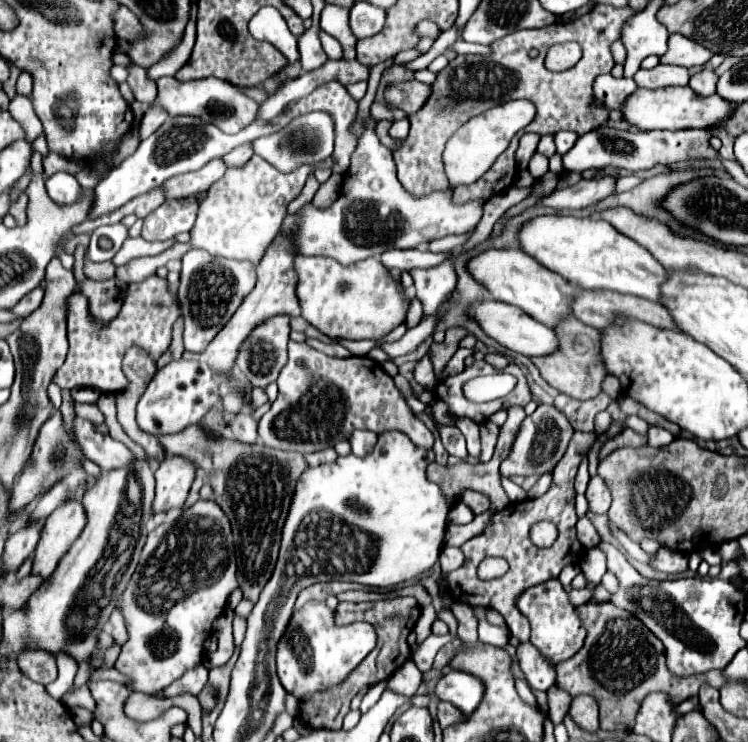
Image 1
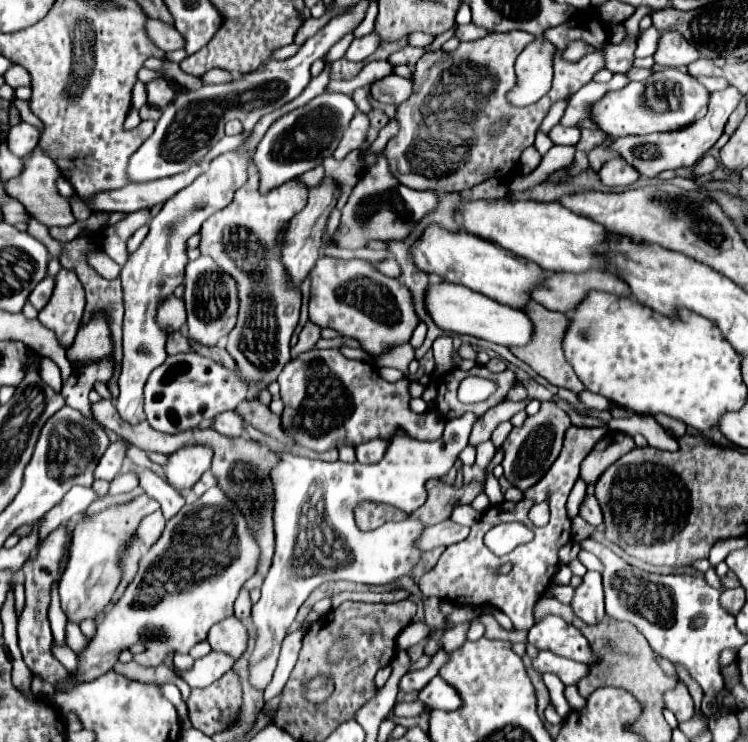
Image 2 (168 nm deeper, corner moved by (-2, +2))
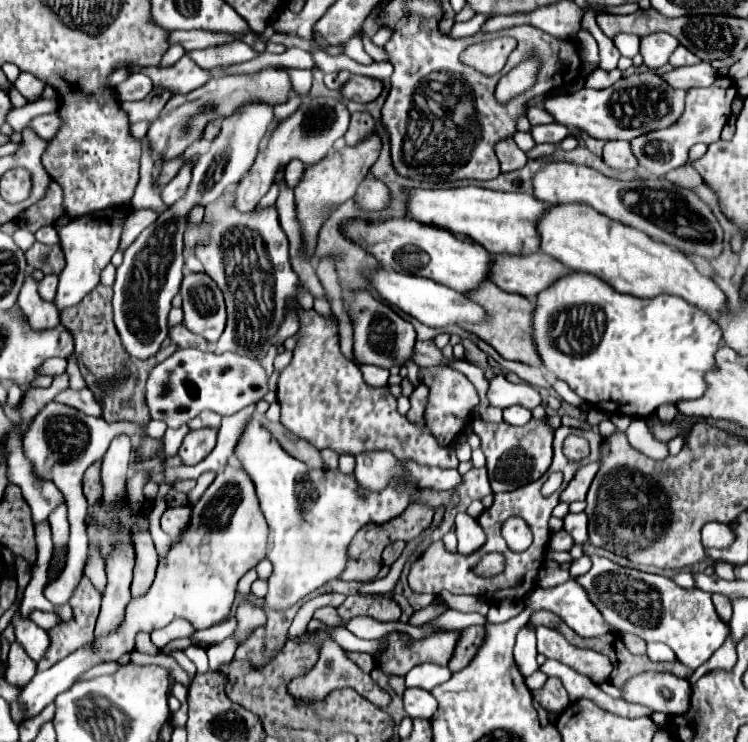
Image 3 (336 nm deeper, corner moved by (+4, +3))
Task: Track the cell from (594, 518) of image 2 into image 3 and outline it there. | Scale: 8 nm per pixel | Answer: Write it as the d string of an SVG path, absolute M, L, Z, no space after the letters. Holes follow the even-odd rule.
M580 512L580 514L568 514L564 518L564 530L572 536L574 544L584 544L588 540L588 530L586 530L586 514Z

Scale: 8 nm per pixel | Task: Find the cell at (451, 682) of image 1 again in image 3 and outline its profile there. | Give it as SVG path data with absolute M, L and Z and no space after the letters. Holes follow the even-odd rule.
M406 688L404 692L404 710L410 718L430 718L436 712L438 704L428 690Z

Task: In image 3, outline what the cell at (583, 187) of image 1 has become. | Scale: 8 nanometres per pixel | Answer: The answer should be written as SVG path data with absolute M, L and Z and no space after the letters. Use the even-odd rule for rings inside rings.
M622 140L606 142L602 156L604 156L606 164L616 170L634 170L634 166L638 166L638 162L634 162L630 142L622 142Z

